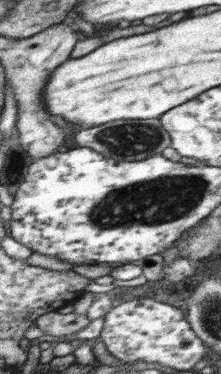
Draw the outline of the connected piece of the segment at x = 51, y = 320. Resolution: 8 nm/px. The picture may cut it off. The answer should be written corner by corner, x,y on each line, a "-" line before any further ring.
51,311
40,316
40,320
37,320
37,326
45,334
53,336
57,342
65,342
67,336
73,338
77,332
87,328
90,321
86,314
61,314
57,311

